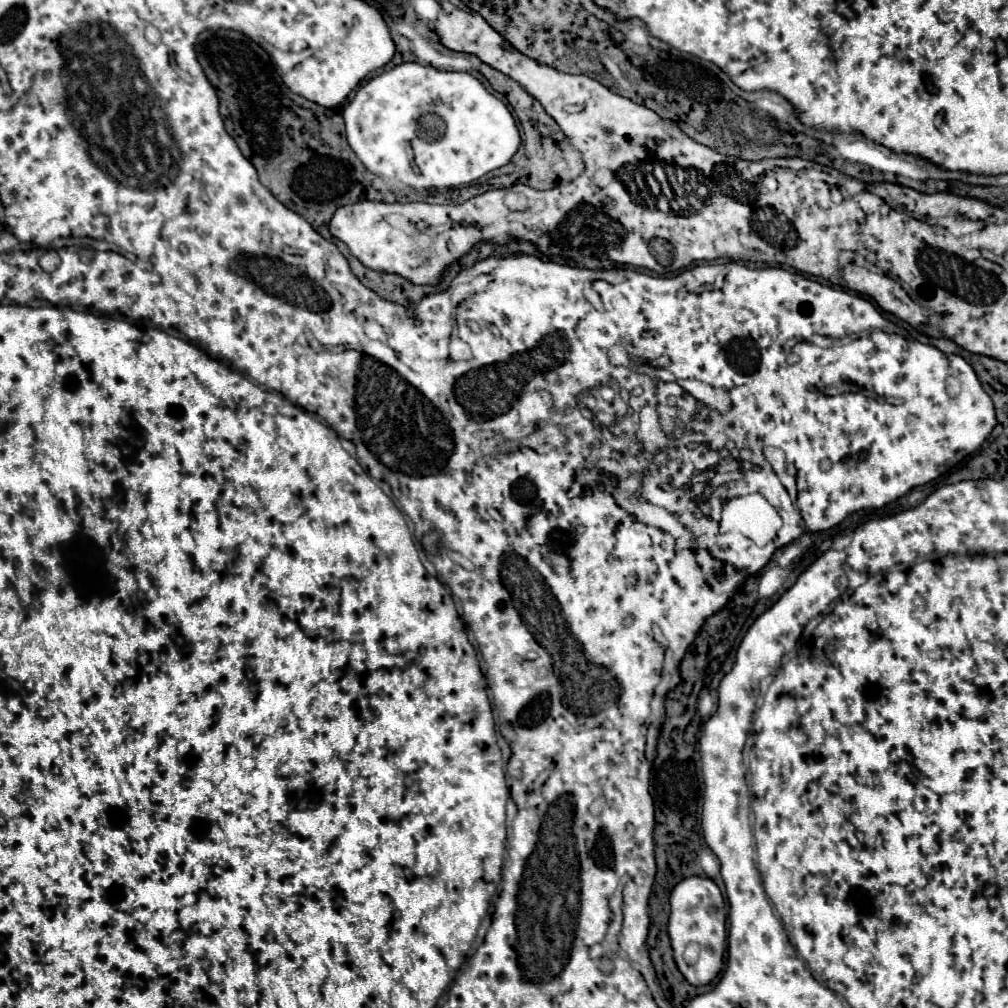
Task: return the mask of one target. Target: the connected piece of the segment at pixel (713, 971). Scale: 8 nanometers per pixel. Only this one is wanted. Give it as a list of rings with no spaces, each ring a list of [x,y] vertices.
[[[705,876],[683,878],[671,892],[669,936],[675,962],[685,980],[693,986],[707,986],[724,968],[727,945],[727,912],[719,886]]]

